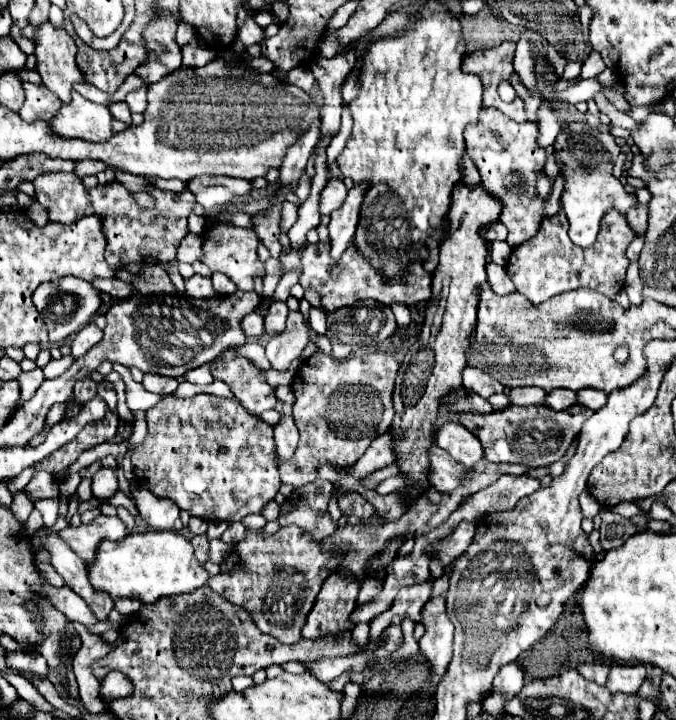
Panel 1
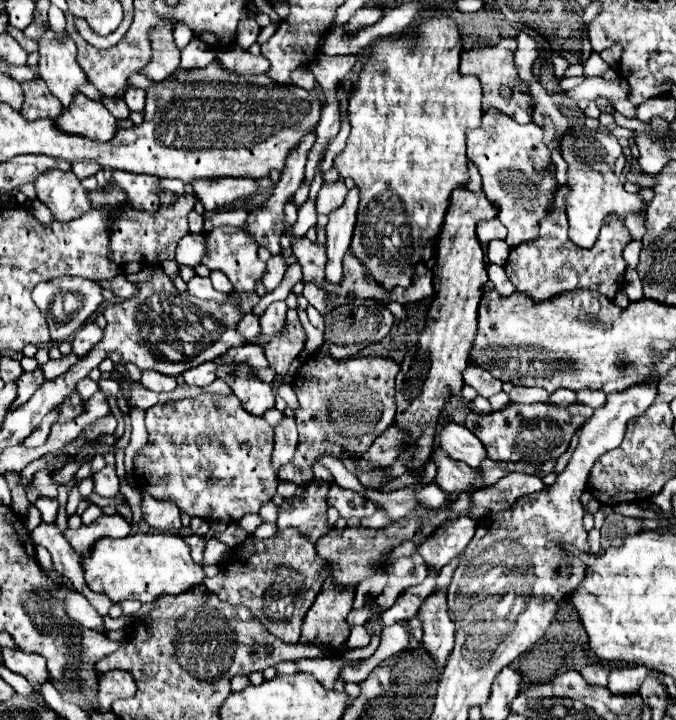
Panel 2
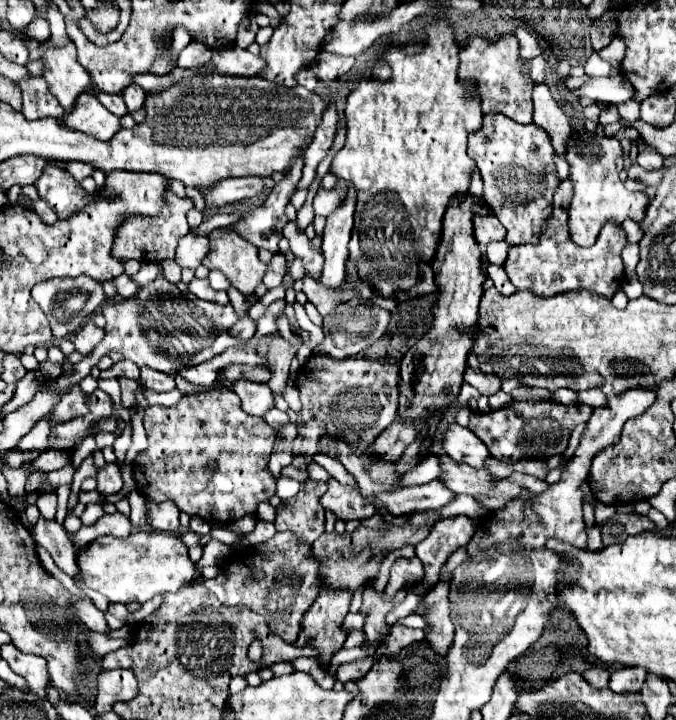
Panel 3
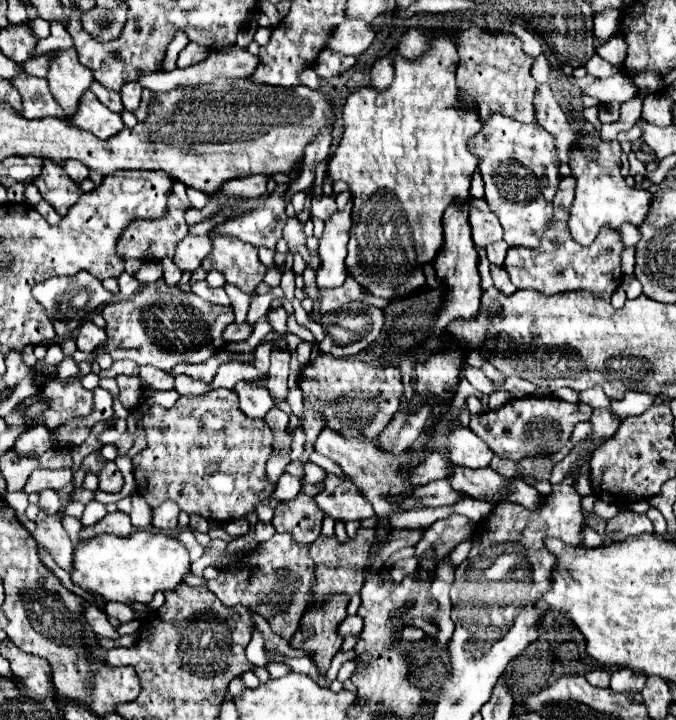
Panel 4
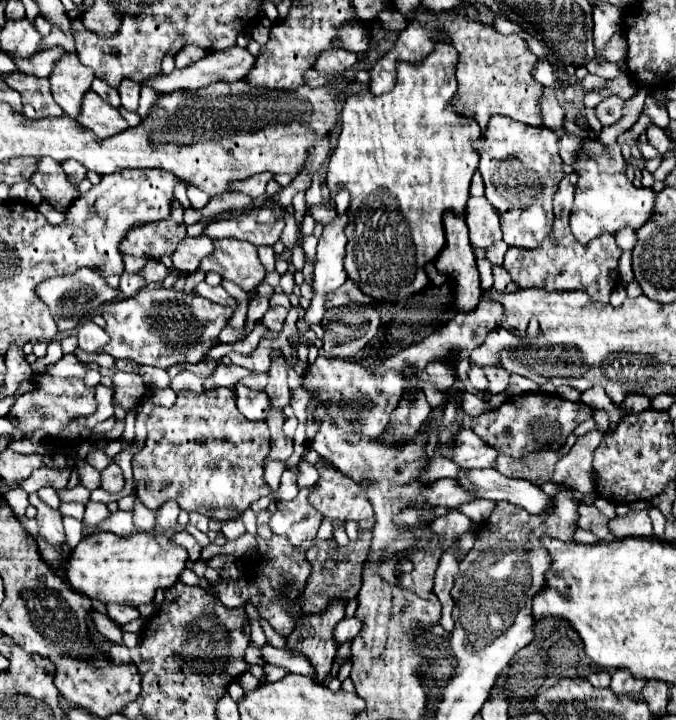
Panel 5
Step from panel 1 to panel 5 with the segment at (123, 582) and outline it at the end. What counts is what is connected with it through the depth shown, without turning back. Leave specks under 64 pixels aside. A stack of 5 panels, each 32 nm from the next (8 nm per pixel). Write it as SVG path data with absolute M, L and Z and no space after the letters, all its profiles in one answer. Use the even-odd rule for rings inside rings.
M96 532L92 536L84 536L80 544L72 548L66 562L66 578L76 592L90 600L136 608L152 602L158 588L172 586L184 570L186 560L188 552L166 536L138 532L130 538L122 538L116 534L112 536L112 532Z

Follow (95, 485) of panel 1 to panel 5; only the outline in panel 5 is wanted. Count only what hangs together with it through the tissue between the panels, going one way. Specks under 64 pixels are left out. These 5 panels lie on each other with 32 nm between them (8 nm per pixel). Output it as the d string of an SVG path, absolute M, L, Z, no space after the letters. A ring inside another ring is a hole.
M110 464L104 472L102 472L102 484L100 488L108 490L108 492L122 492L124 490L124 476L118 464Z

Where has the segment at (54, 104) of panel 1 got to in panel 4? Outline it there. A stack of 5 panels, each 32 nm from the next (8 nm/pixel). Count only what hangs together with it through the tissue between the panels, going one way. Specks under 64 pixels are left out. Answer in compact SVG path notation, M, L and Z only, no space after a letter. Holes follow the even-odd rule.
M20 74L20 76L14 76L10 82L20 92L22 102L24 102L24 116L28 116L30 120L46 118L46 116L64 118L64 112L60 112L60 104L56 104L56 100L52 98L48 90L46 78Z

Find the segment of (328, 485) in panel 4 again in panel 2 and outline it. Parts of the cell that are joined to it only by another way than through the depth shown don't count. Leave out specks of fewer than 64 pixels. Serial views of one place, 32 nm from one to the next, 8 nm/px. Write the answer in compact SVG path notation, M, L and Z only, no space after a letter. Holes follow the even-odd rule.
M330 482L330 490L326 494L326 504L334 506L342 518L352 518L352 516L366 518L376 510L376 506L370 500L366 500L360 492L346 490L336 482Z

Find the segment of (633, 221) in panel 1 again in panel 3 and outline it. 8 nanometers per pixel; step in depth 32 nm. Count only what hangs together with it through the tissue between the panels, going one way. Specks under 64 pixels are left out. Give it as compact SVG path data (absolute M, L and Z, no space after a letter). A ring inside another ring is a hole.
M626 220L626 222L622 224L622 230L626 232L628 244L638 244L638 242L640 242L640 236L642 236L640 224L632 224L632 220Z

